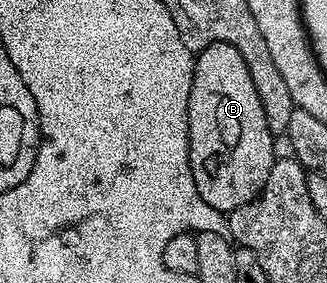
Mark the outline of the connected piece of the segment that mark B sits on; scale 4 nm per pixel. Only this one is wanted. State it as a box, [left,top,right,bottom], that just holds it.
[188,42,276,212]

